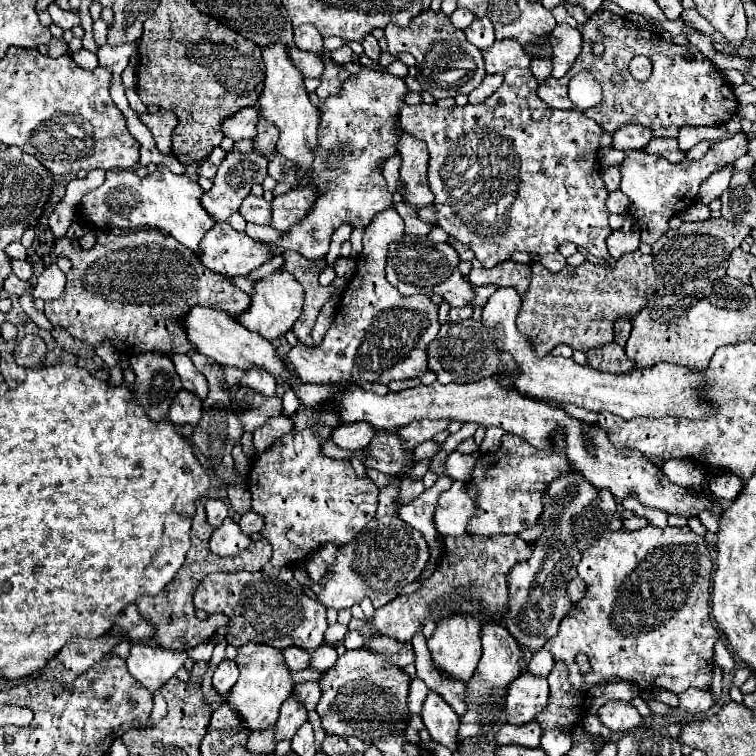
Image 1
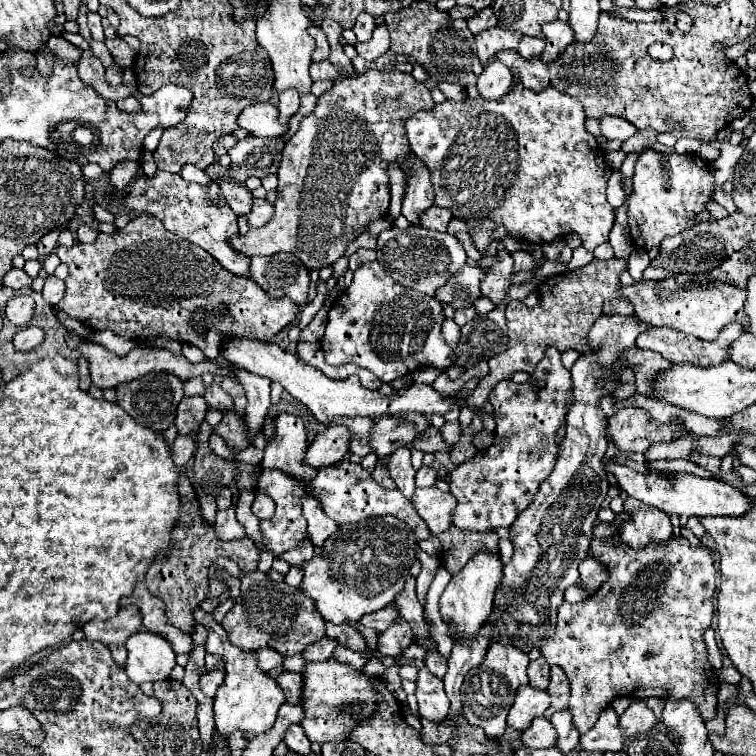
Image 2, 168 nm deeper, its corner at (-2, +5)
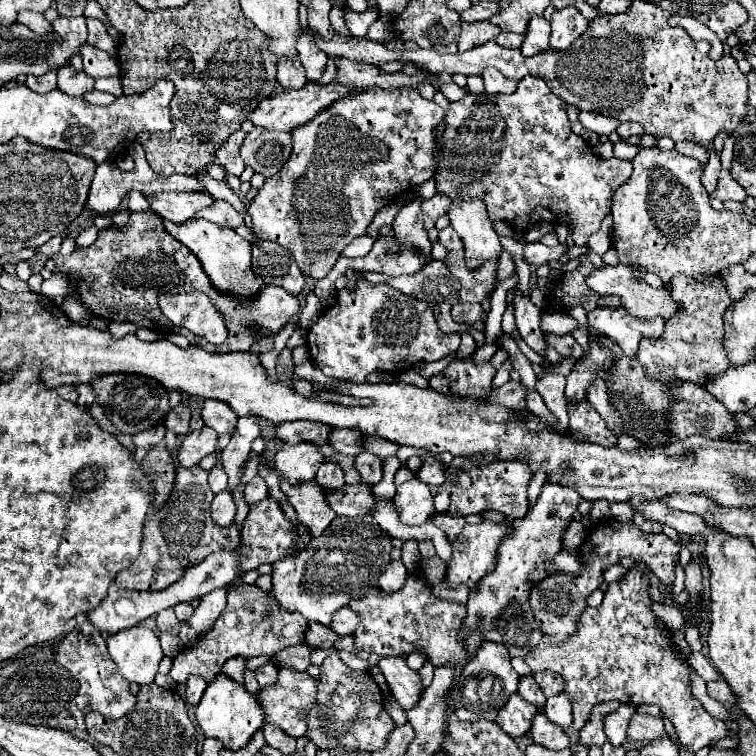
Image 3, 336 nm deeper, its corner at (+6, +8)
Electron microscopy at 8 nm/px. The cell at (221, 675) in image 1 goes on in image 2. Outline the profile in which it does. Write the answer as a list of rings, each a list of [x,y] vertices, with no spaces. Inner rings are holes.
[[[223,669],[203,673],[203,675],[201,675],[201,691],[203,691],[207,697],[215,697],[215,693],[217,693],[217,689],[221,687],[223,679],[225,679],[225,671],[223,671]]]

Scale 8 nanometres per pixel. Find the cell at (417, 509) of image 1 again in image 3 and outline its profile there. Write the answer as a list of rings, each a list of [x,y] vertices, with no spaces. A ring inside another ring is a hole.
[[[363,452],[361,456],[355,458],[355,468],[361,474],[361,480],[365,484],[379,484],[381,476],[383,476],[383,466],[381,466],[381,458],[377,458],[375,454]]]

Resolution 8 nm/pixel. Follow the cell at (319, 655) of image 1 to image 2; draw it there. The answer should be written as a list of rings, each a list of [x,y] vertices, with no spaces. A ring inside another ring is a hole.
[[[295,655],[295,657],[285,657],[283,667],[285,667],[287,671],[301,673],[301,669],[303,669],[303,667],[307,667],[307,661],[305,661],[305,657],[301,657],[301,655]]]

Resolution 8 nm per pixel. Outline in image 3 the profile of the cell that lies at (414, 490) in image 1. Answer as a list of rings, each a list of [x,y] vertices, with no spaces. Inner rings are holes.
[[[427,456],[427,458],[423,460],[423,466],[421,466],[417,478],[419,478],[421,482],[425,482],[425,484],[441,486],[441,484],[445,484],[445,480],[447,480],[447,466],[445,466],[441,460],[437,460],[435,456]]]

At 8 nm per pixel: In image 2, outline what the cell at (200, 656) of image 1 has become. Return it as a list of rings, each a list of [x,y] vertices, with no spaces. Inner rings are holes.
[[[197,609],[193,615],[195,615],[195,621],[203,623],[209,631],[209,637],[205,643],[207,653],[221,655],[225,661],[225,671],[227,671],[225,683],[219,687],[219,691],[215,695],[215,703],[213,703],[215,729],[221,733],[221,737],[227,737],[237,729],[249,737],[257,737],[257,735],[269,731],[269,727],[273,727],[273,723],[277,719],[279,707],[285,703],[285,693],[281,691],[279,683],[269,673],[265,673],[257,667],[255,651],[243,651],[239,647],[235,647],[233,643],[229,643],[223,627],[219,623],[215,623],[211,613]]]

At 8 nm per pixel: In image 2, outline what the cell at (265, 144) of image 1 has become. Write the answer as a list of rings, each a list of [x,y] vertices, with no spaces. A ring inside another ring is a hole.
[[[291,89],[283,91],[279,95],[277,109],[279,109],[281,123],[289,123],[289,119],[299,111],[299,95],[297,95],[297,91],[291,91]]]

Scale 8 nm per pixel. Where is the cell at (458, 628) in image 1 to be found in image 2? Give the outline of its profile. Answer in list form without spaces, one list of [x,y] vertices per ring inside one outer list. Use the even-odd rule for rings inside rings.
[[[483,551],[479,555],[473,555],[473,559],[461,569],[459,575],[453,575],[447,589],[441,595],[441,605],[439,605],[443,621],[455,633],[453,641],[471,643],[477,637],[477,633],[481,631],[481,627],[485,625],[485,621],[489,619],[491,609],[493,609],[495,587],[501,581],[501,569],[503,569],[503,565],[499,561],[499,555]]]

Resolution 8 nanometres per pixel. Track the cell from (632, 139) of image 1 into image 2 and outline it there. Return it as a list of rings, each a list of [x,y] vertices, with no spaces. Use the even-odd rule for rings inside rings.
[[[605,117],[605,119],[601,119],[601,133],[607,139],[625,141],[637,133],[637,127],[633,127],[633,123],[625,121],[621,117]]]

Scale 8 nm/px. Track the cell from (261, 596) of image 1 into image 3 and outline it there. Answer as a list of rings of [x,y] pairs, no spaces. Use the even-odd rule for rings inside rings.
[[[239,584],[227,594],[227,606],[221,616],[215,620],[215,626],[199,636],[195,646],[183,648],[173,658],[173,668],[169,676],[183,684],[187,676],[201,676],[207,684],[215,680],[221,666],[235,656],[251,658],[251,656],[273,656],[275,652],[301,644],[305,640],[307,620],[297,612],[283,610],[267,592],[259,590],[255,584]]]

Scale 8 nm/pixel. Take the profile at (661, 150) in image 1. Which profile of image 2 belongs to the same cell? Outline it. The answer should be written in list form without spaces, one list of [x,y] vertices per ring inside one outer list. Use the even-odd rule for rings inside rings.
[[[645,130],[643,133],[639,131],[637,135],[633,135],[631,139],[627,139],[627,141],[623,143],[621,151],[623,151],[625,155],[631,155],[631,153],[639,153],[639,151],[643,151],[643,149],[645,149],[645,147],[651,143],[651,139],[647,138],[652,136],[654,131],[655,130]]]

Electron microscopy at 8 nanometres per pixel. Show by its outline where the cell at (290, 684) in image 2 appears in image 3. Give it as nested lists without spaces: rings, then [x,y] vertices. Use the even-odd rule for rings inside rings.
[[[267,662],[267,664],[263,664],[263,666],[259,666],[257,670],[255,670],[255,676],[257,676],[257,682],[259,682],[259,686],[263,688],[263,686],[269,686],[269,684],[273,684],[275,680],[277,680],[277,666],[273,664],[273,662]]]

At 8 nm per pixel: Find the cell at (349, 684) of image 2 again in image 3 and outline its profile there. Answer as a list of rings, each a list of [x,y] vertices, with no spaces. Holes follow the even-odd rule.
[[[279,668],[277,682],[271,684],[269,688],[259,688],[257,698],[265,716],[265,722],[279,726],[283,732],[287,732],[293,738],[305,736],[307,732],[307,722],[305,722],[305,712],[311,708],[317,696],[317,680],[311,678],[307,672],[297,672],[289,668]]]

